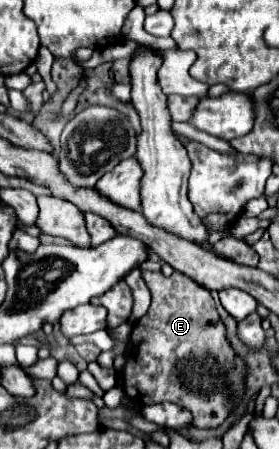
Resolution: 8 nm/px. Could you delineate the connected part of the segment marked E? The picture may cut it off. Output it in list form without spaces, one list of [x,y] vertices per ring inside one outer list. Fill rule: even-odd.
[[[142,270],[142,278],[152,292],[152,306],[146,316],[132,324],[124,350],[126,364],[122,370],[122,388],[126,396],[140,406],[174,402],[192,414],[196,428],[218,428],[240,402],[238,396],[244,394],[244,364],[226,342],[224,324],[220,322],[210,290],[180,272],[166,278],[162,272]]]

